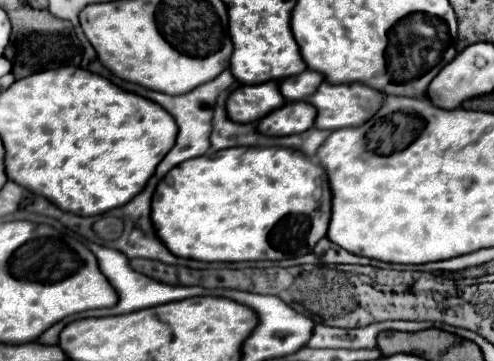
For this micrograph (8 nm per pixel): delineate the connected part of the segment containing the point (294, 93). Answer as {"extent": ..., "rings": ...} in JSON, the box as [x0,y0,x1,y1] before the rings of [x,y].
{"extent":[280,70,324,100],"rings":[[[304,70],[296,76],[290,76],[286,80],[280,82],[280,92],[286,100],[306,100],[310,94],[316,92],[316,88],[322,84],[324,76],[320,76],[320,72],[312,72],[312,70]]]}

